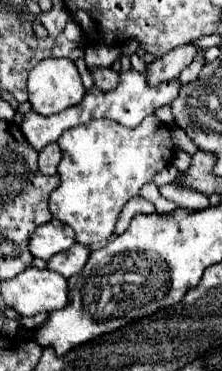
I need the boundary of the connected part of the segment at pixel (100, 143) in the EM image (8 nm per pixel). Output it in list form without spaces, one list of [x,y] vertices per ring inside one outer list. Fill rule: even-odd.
[[[148,115],[132,129],[106,119],[90,121],[82,127],[66,129],[58,145],[62,149],[60,185],[50,195],[50,211],[54,219],[74,229],[76,241],[82,245],[110,239],[124,203],[136,197],[140,187],[150,183],[174,157],[170,131],[154,115]]]

